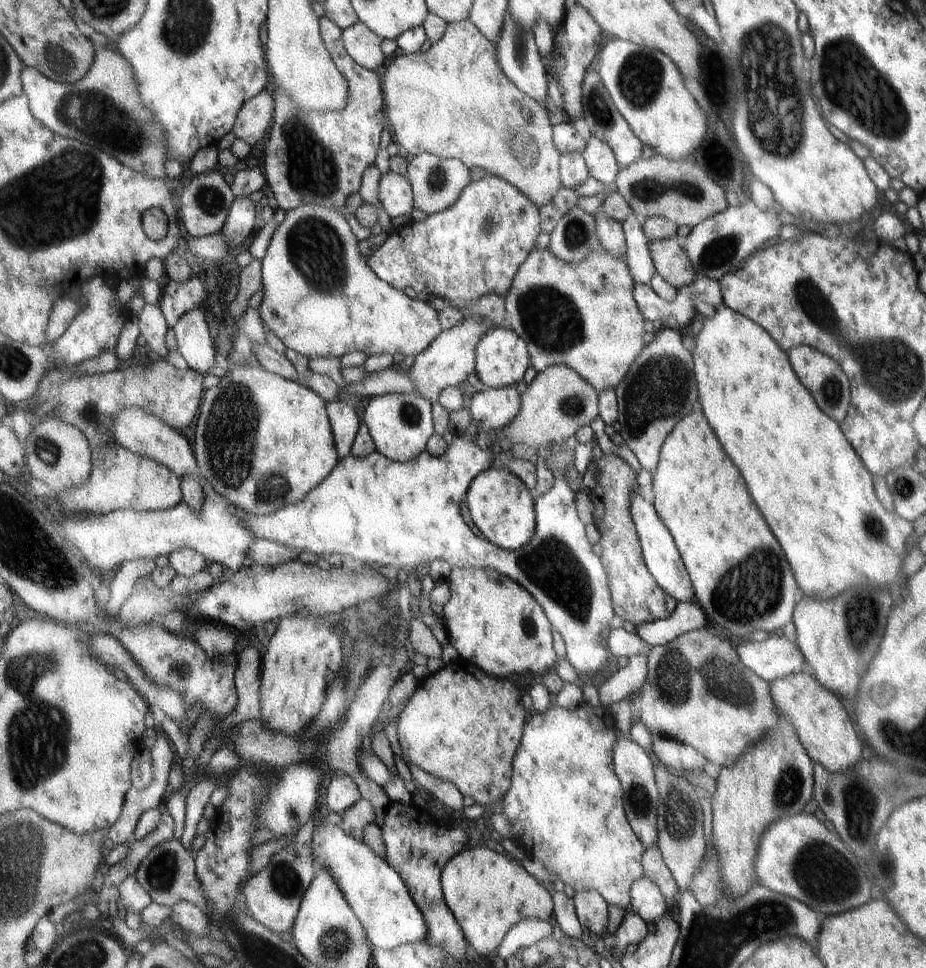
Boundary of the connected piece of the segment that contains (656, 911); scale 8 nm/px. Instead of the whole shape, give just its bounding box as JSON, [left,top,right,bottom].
[631,877,667,924]

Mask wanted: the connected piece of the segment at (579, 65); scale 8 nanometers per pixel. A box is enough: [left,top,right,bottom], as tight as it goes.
[556,4,603,122]

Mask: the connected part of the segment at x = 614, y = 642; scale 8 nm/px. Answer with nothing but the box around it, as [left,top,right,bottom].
[605,626,653,658]

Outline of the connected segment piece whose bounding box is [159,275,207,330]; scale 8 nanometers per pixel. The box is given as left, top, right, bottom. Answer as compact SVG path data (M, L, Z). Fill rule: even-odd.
M193 275L187 283L169 282L163 289L159 308L165 315L168 327L173 330L183 315L205 304L206 300L205 282Z

